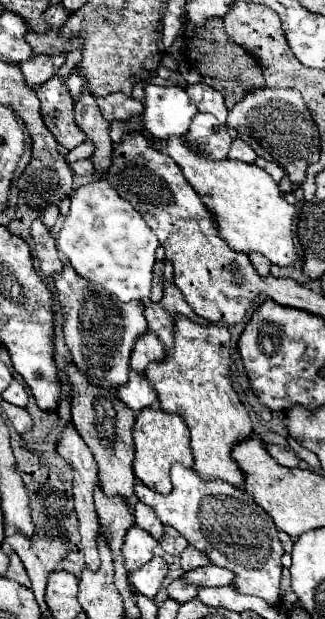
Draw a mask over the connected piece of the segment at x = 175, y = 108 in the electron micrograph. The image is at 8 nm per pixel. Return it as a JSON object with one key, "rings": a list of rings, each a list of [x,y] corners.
{"rings":[[[144,86],[144,130],[154,140],[182,136],[196,116],[196,106],[178,86]]]}

